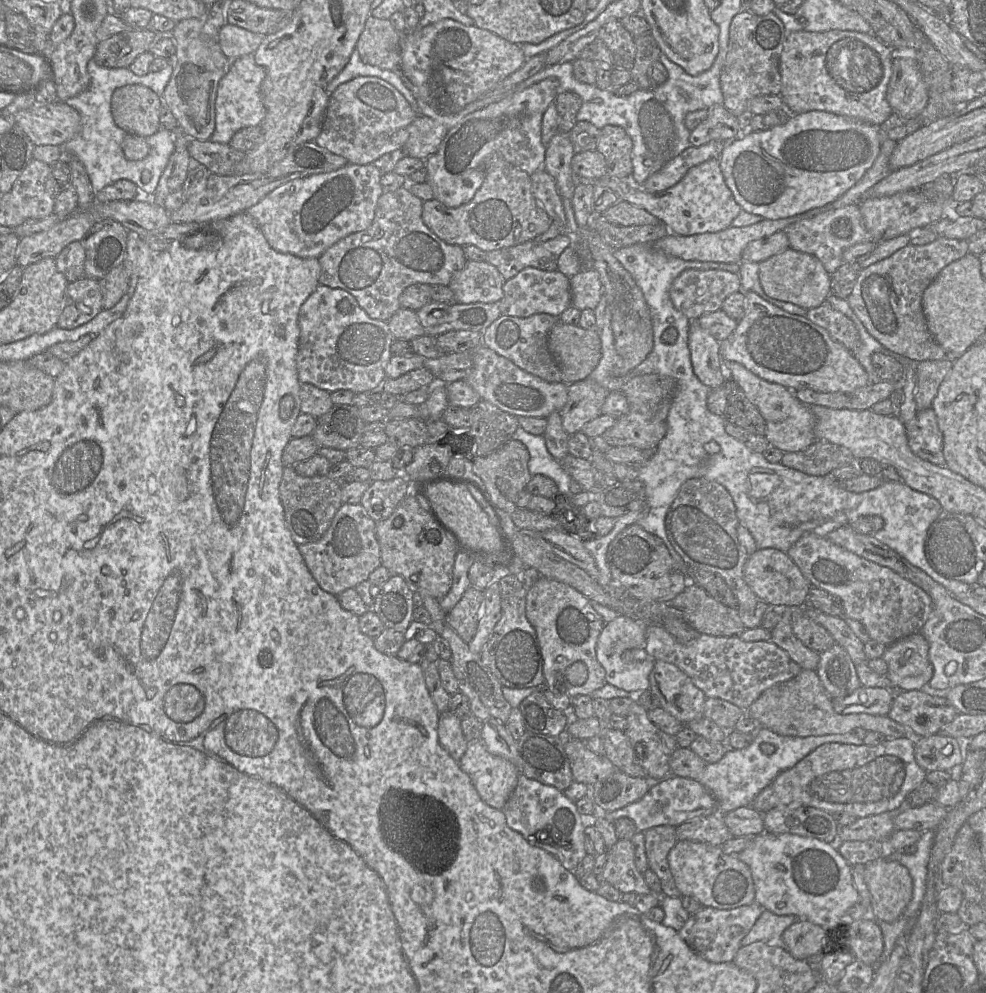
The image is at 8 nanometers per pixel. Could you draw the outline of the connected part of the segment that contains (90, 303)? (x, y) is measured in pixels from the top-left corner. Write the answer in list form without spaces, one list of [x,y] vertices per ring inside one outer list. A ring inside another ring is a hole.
[[[82,277],[69,282],[63,297],[63,310],[57,327],[74,329],[102,310],[102,290],[97,279]]]

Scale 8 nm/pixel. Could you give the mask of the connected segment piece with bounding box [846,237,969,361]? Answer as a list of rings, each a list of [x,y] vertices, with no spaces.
[[[937,237],[925,245],[909,243],[889,257],[861,269],[846,299],[867,331],[887,349],[914,361],[951,360],[928,329],[922,296],[944,267],[968,253],[965,240]]]

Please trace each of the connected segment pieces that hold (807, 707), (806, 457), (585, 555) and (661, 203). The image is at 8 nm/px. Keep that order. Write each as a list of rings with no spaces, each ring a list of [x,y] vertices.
[[[802,669],[801,672],[794,678],[792,678],[788,681],[776,684],[776,685],[764,690],[761,693],[761,695],[750,705],[750,707],[747,709],[746,713],[752,719],[754,719],[760,727],[768,728],[768,729],[772,730],[773,732],[783,735],[783,736],[808,737],[808,736],[823,736],[823,735],[827,735],[827,734],[845,734],[845,733],[849,733],[853,728],[861,727],[861,728],[864,728],[867,732],[868,731],[879,732],[879,733],[883,734],[886,737],[886,739],[898,739],[898,738],[904,738],[904,737],[908,737],[911,739],[916,738],[916,737],[911,736],[911,731],[907,727],[892,720],[891,718],[888,717],[888,715],[879,716],[879,715],[871,715],[871,714],[867,714],[867,713],[853,713],[853,714],[846,714],[846,715],[838,714],[834,710],[833,705],[832,705],[832,699],[830,698],[830,696],[824,689],[815,670]]]
[[[816,439],[803,450],[784,452],[780,463],[808,475],[822,476],[830,474],[836,468],[856,463],[856,461],[846,447],[825,439]]]
[[[548,530],[542,532],[541,536],[556,555],[575,564],[597,580],[599,570],[594,557],[585,548],[584,541],[572,537],[562,530]]]
[[[710,159],[692,167],[677,184],[658,193],[646,192],[629,179],[620,179],[608,174],[593,181],[593,184],[607,187],[616,193],[619,199],[643,208],[657,217],[669,229],[670,234],[678,236],[692,236],[725,230],[731,226],[742,210],[725,183],[719,159]]]

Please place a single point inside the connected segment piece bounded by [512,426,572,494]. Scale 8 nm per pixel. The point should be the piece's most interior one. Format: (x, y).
(541, 461)

